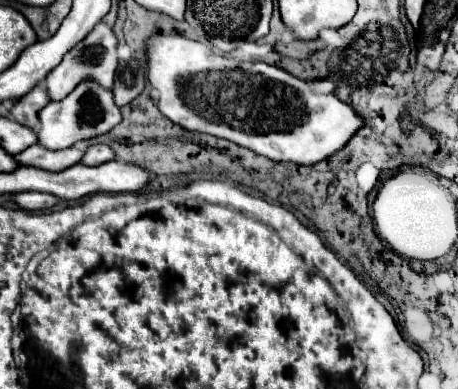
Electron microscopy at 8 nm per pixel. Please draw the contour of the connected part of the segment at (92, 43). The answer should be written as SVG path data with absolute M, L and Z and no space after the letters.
M98 23L90 35L86 35L86 39L82 39L82 43L78 43L78 47L72 47L66 57L62 59L62 63L58 63L58 67L54 67L50 71L50 75L46 77L46 89L50 95L50 101L60 101L64 99L70 91L74 91L74 87L86 79L94 79L94 83L102 83L102 87L110 89L114 83L114 71L116 71L118 59L116 59L116 37L112 33L112 29L104 23Z

